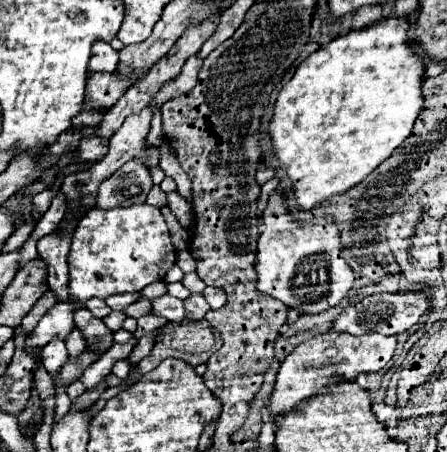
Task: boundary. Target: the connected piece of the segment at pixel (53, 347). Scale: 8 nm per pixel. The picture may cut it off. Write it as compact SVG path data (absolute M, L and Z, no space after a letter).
M53 340L49 342L43 350L41 350L41 362L45 366L45 370L53 376L57 374L57 370L67 362L67 348L63 340Z

